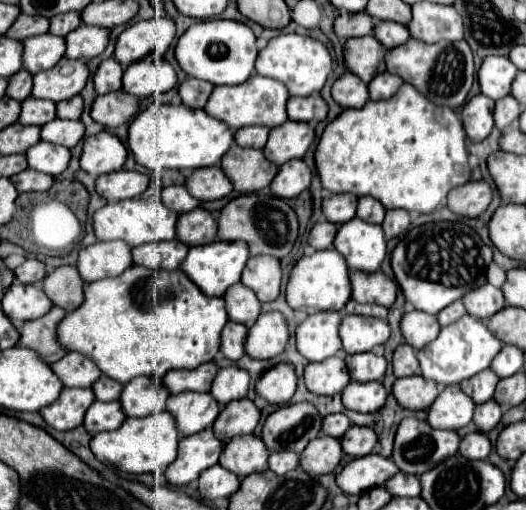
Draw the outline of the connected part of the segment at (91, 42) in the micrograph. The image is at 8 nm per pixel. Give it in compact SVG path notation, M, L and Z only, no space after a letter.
M81 25L71 35L65 37L67 51L65 55L71 59L93 59L101 55L109 43L109 29L93 27L93 25Z

